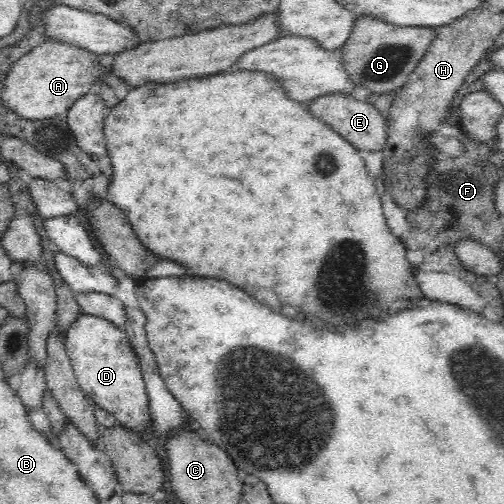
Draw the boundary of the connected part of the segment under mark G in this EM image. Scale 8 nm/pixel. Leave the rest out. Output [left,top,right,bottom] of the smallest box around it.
[339,17,435,98]

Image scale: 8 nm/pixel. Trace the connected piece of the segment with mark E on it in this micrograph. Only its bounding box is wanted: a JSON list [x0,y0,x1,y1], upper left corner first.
[306,92,388,150]

